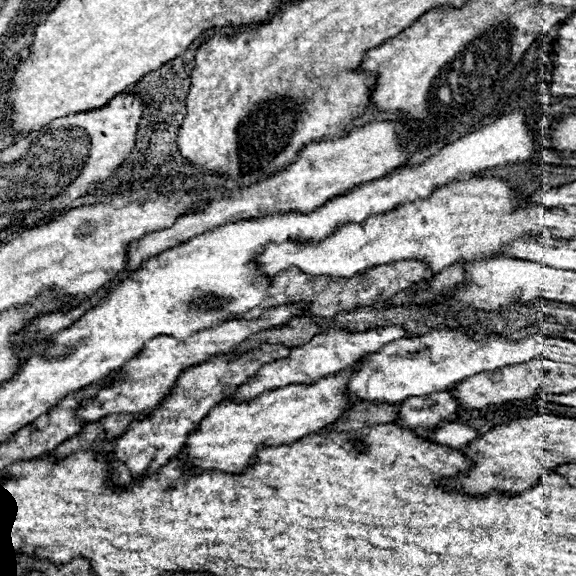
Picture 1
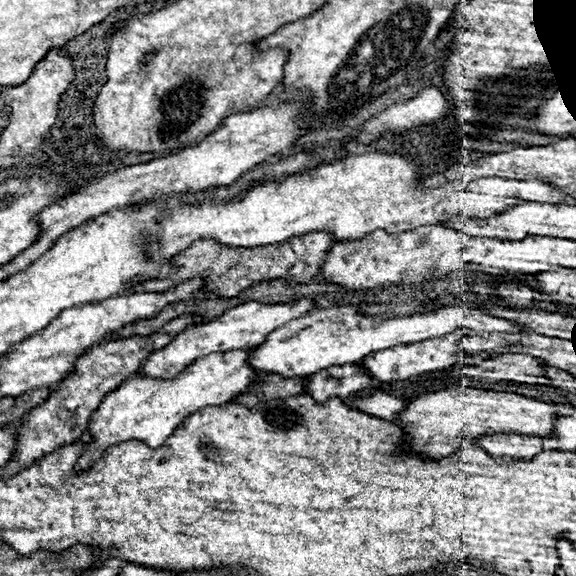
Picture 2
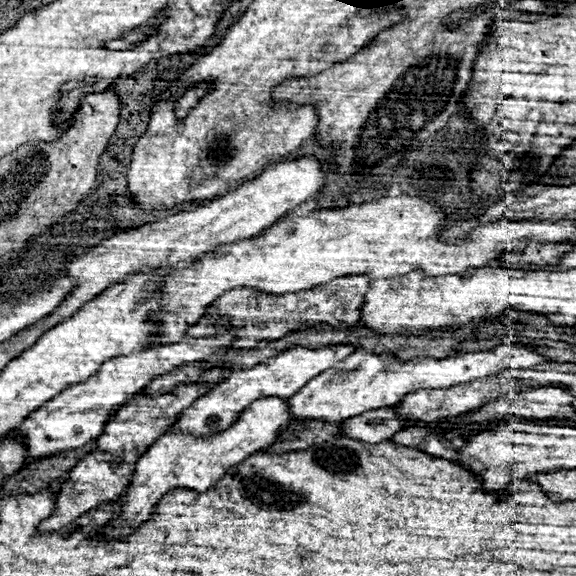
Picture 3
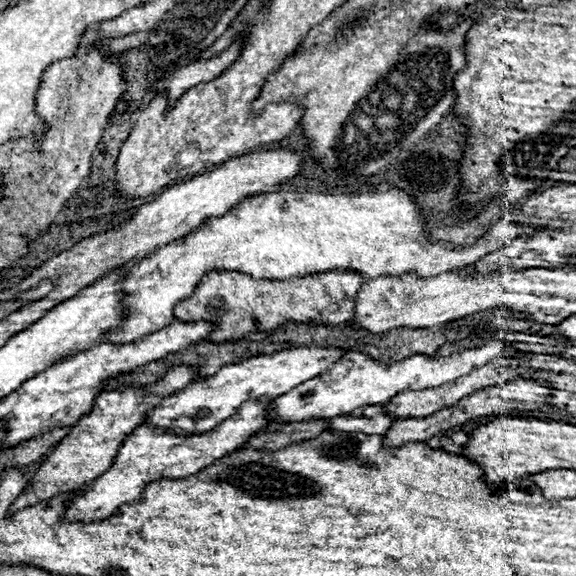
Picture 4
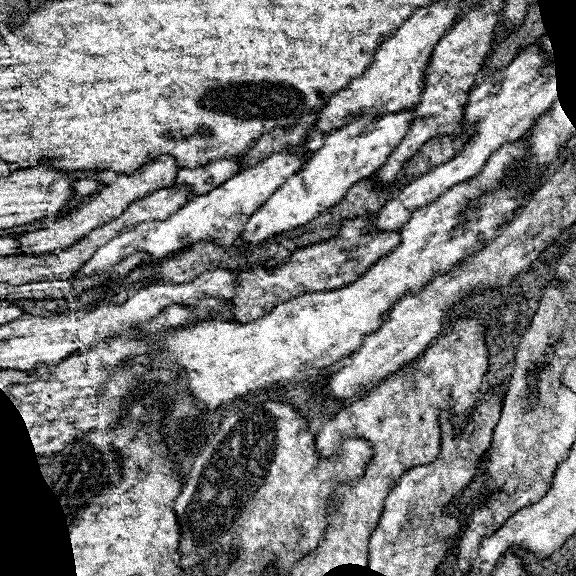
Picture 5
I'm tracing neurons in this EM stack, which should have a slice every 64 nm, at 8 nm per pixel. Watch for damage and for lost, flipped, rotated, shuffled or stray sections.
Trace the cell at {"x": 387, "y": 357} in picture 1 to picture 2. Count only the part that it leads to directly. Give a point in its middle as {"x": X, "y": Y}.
{"x": 326, "y": 338}

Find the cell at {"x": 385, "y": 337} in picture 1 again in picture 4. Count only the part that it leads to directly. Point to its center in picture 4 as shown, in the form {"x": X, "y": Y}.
{"x": 199, "y": 409}

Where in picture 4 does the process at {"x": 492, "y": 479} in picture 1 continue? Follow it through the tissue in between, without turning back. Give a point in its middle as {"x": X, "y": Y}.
{"x": 511, "y": 448}

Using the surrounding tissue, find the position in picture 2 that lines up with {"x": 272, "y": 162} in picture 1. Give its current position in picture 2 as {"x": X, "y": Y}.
{"x": 192, "y": 131}

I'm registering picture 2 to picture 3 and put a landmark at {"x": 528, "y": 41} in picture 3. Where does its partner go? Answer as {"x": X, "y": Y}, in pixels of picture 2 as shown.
{"x": 491, "y": 6}

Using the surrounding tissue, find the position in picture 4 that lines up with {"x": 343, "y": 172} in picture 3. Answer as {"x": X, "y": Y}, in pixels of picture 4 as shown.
{"x": 336, "y": 156}

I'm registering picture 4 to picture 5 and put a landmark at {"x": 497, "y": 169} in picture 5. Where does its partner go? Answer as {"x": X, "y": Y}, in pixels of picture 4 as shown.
{"x": 65, "y": 351}

